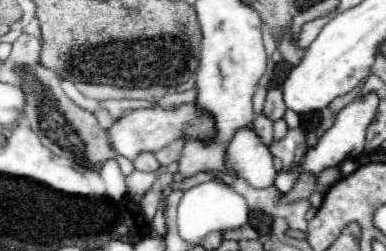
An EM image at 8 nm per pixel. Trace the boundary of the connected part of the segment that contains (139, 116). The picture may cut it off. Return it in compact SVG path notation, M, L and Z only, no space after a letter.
M182 104L174 108L162 108L162 106L152 106L152 108L138 108L138 110L128 110L120 118L114 118L112 126L108 128L108 138L112 148L128 158L136 160L138 154L142 152L158 152L166 148L170 142L182 138L182 140L200 140L200 142L212 142L216 136L216 122L210 112L202 110L196 104Z

